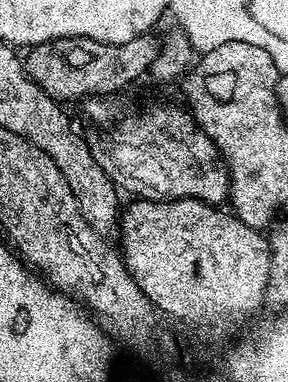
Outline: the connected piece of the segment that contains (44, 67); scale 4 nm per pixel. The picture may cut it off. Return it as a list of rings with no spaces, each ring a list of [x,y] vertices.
[[[152,34],[134,38],[121,44],[107,44],[85,36],[51,40],[27,49],[23,57],[24,72],[39,88],[55,100],[80,100],[85,98],[108,98],[111,92],[128,88],[140,75],[151,69],[160,49],[160,40]]]

